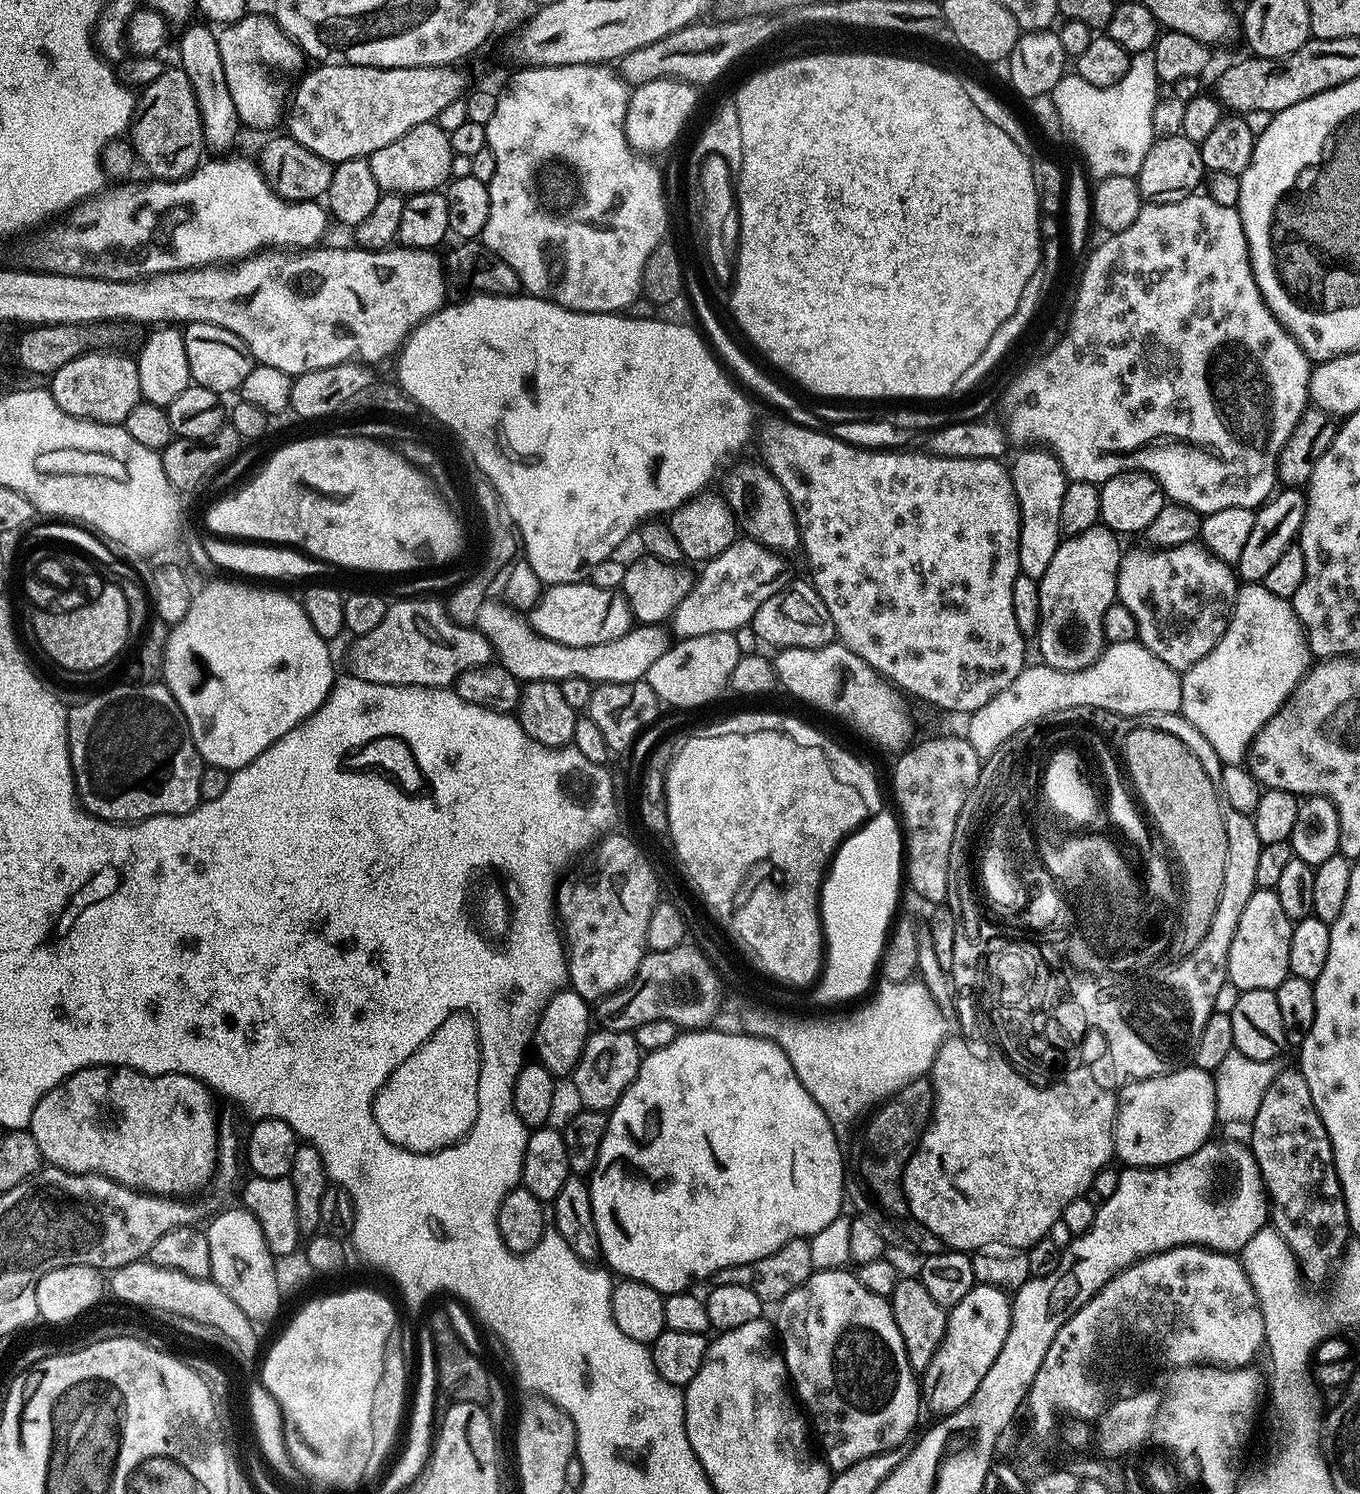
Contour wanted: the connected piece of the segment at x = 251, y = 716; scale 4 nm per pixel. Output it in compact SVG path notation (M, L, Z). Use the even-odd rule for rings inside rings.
M226 579L230 580L216 580L213 584L206 585L201 592L199 589L192 597L190 610L186 610L186 618L182 618L182 622L171 625L165 646L162 680L168 685L170 694L174 694L178 706L186 718L192 740L196 744L196 749L200 751L201 761L214 768L235 770L254 762L254 758L258 758L258 754L262 754L262 750L266 750L274 742L278 742L278 738L282 738L282 734L294 730L294 726L298 726L300 721L307 716L314 715L332 692L334 675L332 676L332 656L328 653L329 641L320 637L318 630L314 630L314 626L310 626L310 618L306 618L304 605L297 597L295 600L294 597L287 596L284 592L275 592L272 588L251 588L248 585L251 583L235 584L235 579Z

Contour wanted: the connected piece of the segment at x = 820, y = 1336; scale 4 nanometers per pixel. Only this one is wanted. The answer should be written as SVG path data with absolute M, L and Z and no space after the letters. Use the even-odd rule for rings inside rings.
M837 1270L834 1272L813 1271L812 1277L802 1286L798 1286L786 1298L780 1301L775 1309L776 1320L774 1319L774 1328L778 1333L778 1344L782 1349L784 1365L788 1367L788 1378L811 1427L814 1429L814 1436L820 1439L820 1448L822 1459L833 1473L846 1470L854 1466L854 1462L862 1462L862 1458L870 1458L879 1452L891 1452L899 1449L900 1443L912 1432L912 1427L916 1424L916 1419L920 1416L920 1404L922 1408L922 1388L916 1385L917 1377L912 1371L908 1355L902 1342L902 1334L898 1334L898 1326L894 1322L891 1303L884 1300L876 1292L871 1292L862 1281L856 1276L851 1276L851 1271Z

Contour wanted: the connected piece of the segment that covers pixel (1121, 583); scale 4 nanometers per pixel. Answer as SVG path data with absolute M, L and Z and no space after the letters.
M1199 543L1183 544L1182 546L1174 546L1173 548L1163 548L1161 550L1144 550L1148 552L1130 552L1123 555L1120 561L1120 573L1116 579L1116 594L1119 603L1126 606L1126 610L1130 610L1130 614L1134 614L1134 618L1138 622L1138 640L1145 648L1148 648L1158 658L1162 658L1162 662L1166 662L1166 666L1177 670L1187 670L1193 668L1202 658L1206 658L1206 654L1210 654L1214 650L1216 643L1222 638L1222 634L1228 625L1228 618L1232 614L1232 606L1236 603L1236 594L1238 591L1238 576L1235 571L1224 561L1217 559L1208 550Z

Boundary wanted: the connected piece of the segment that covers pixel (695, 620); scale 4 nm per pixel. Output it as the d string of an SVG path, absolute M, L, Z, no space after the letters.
M738 538L722 554L707 561L695 577L692 589L672 613L670 625L679 639L694 638L698 634L736 632L743 624L751 624L758 606L780 591L781 560L774 552L763 548L751 538Z

